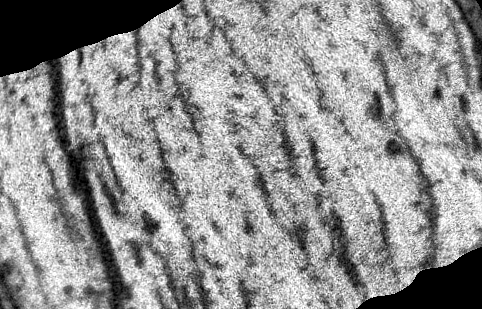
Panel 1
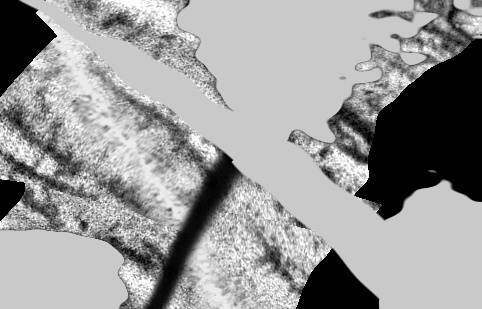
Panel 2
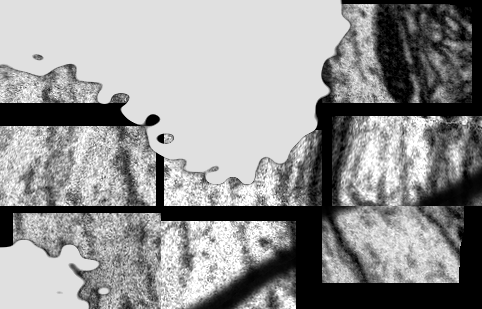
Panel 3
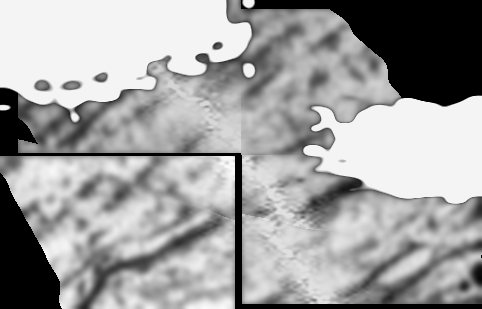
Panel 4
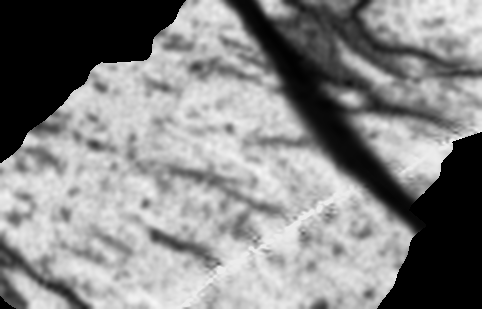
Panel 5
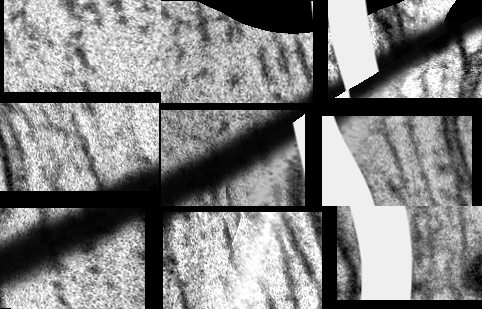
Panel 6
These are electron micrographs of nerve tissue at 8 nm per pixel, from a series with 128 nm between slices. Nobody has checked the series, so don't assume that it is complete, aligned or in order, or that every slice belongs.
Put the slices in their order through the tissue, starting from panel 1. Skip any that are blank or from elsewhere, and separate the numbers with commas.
1, 2, 4, 6, 3, 5

